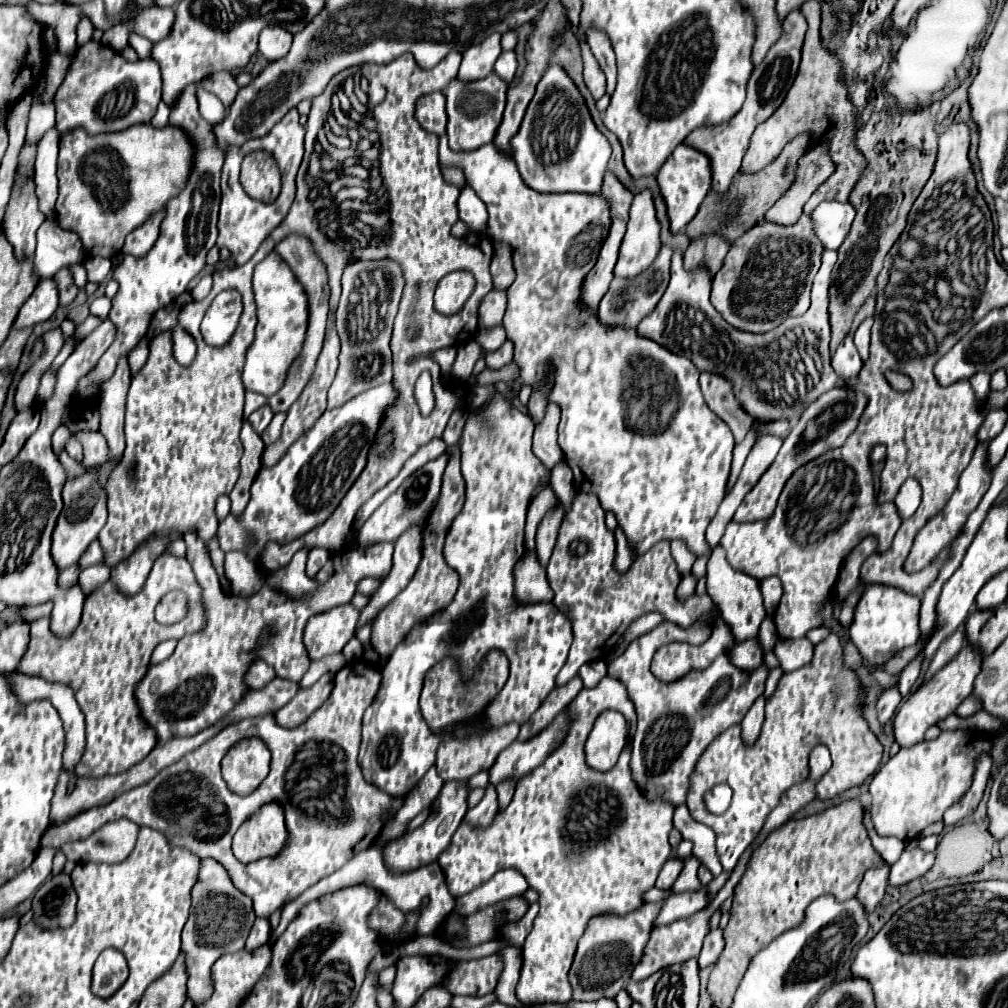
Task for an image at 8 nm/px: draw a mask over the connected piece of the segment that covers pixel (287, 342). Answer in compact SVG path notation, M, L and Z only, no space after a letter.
M271 252L255 268L253 290L255 290L259 322L257 322L257 340L247 352L243 384L245 390L253 390L263 396L273 396L285 384L291 364L301 354L307 332L307 320L309 320L309 302L301 282L293 276L291 268L277 252Z

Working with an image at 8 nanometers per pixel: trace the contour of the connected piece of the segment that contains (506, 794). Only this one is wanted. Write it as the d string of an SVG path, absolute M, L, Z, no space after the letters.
M505 780L497 786L497 794L499 794L499 808L505 808L511 798L513 798L513 790L515 790L515 780Z

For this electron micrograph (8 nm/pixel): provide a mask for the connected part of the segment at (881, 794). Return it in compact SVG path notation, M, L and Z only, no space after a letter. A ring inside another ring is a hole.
M975 728L967 730L942 731L939 737L931 742L919 742L917 746L911 748L901 748L895 756L889 758L887 764L879 768L879 772L873 776L869 784L869 794L871 794L871 816L873 816L873 826L879 836L895 836L899 840L913 840L917 838L927 826L933 822L939 822L943 812L959 802L965 792L971 786L973 772L977 766L979 754L989 754L991 752L992 740L983 731Z

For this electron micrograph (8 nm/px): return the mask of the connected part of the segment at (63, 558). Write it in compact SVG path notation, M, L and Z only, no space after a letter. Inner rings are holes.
M83 474L79 478L71 478L65 482L63 488L63 512L57 520L57 528L53 532L53 560L59 570L77 564L81 554L87 550L87 546L97 540L101 528L107 520L107 494L105 488L97 482L93 474Z

